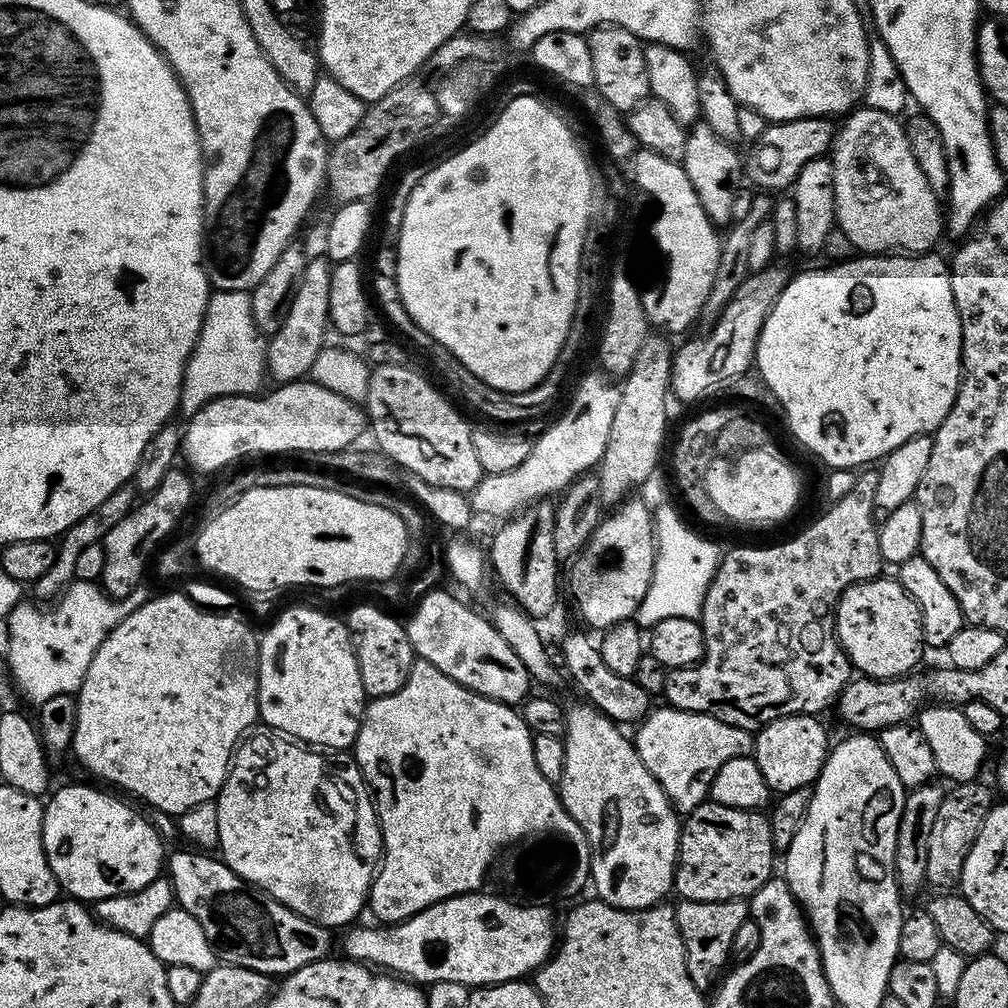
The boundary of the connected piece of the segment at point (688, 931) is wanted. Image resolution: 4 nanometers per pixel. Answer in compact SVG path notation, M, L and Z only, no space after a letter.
M747 899L722 902L680 900L675 905L675 910L678 930L682 934L686 950L686 970L690 974L690 982L694 982L694 986L701 990L715 989L729 967L734 933L738 931L738 926L742 926L742 922L750 918L749 901Z

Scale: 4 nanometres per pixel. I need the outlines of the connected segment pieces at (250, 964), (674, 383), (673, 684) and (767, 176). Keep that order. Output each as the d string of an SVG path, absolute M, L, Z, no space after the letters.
M188 850L192 852L176 852L167 857L166 876L172 881L174 900L194 918L206 933L210 946L217 957L225 964L246 966L250 970L258 970L273 978L289 976L291 972L302 970L302 966L325 959L332 948L333 933L312 920L302 918L294 910L290 910L282 902L278 902L261 888L255 888L246 882L223 859L204 850Z
M779 262L751 273L744 279L742 286L738 286L728 304L720 309L708 333L697 340L688 340L681 348L675 349L670 381L670 392L675 399L677 396L680 400L696 400L706 395L711 388L724 383L727 385L736 377L745 375L753 367L762 326L789 279L790 272Z
M864 470L856 477L854 490L846 494L842 499L829 503L828 509L813 522L809 528L804 528L793 540L784 540L781 544L768 544L765 548L732 548L723 553L720 565L712 573L709 588L705 592L704 601L701 604L699 614L702 634L704 635L704 656L696 664L685 668L673 668L667 673L665 686L662 693L663 699L671 707L687 712L697 712L718 718L730 726L738 726L749 730L765 728L770 722L787 716L816 716L823 708L833 707L841 689L853 679L854 669L848 660L848 655L840 647L838 635L838 620L834 613L837 611L841 596L852 584L861 584L864 580L875 580L885 571L886 565L882 558L882 550L878 546L878 516L876 495L878 494L878 471Z
M803 116L797 120L781 120L769 123L768 129L754 142L756 148L756 172L760 175L761 189L791 189L798 178L798 170L806 162L828 156L836 139L838 128L827 116Z

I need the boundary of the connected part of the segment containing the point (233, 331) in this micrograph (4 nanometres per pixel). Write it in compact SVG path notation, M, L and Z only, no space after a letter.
M213 291L208 298L200 336L184 368L179 411L189 418L219 396L259 393L263 380L266 380L266 340L252 317L251 295L248 292Z

